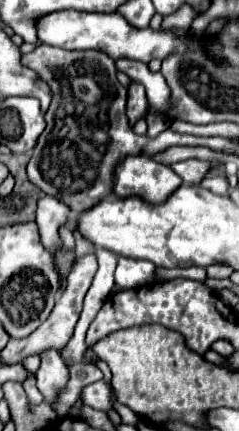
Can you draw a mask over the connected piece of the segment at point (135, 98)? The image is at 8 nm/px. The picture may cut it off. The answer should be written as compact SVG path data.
M130 81L130 87L128 87L128 111L126 111L126 115L128 115L132 125L134 125L136 119L146 115L146 107L148 107L146 91L142 89L140 83L132 83Z

